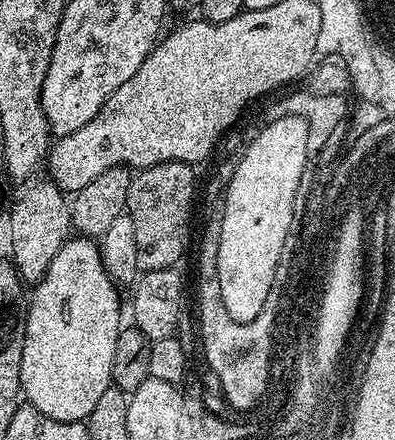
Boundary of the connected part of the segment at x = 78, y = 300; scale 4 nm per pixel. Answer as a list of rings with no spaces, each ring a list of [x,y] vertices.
[[[82,235],[66,241],[49,271],[34,286],[25,309],[25,339],[19,383],[26,404],[54,421],[86,422],[97,399],[112,388],[113,347],[117,347],[119,293],[103,266],[94,240]]]

